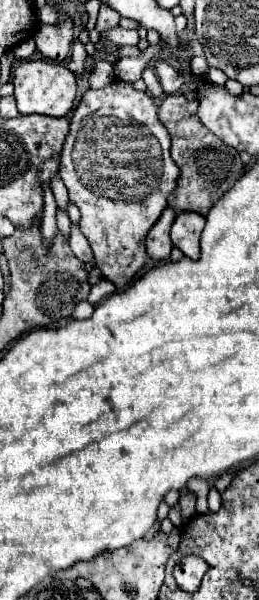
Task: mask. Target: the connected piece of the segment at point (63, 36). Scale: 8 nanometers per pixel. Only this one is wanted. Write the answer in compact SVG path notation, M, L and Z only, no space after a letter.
M63 20L57 26L45 26L45 24L39 26L33 40L43 58L51 62L63 62L71 52L73 32L75 32L73 22Z

